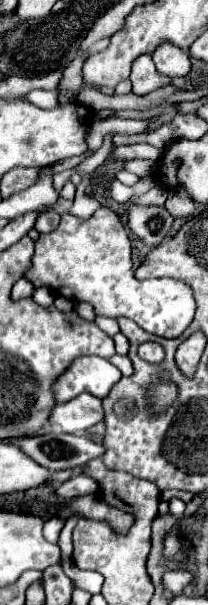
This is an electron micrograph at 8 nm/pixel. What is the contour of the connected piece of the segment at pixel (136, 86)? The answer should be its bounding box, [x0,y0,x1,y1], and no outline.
[130,54,170,94]

